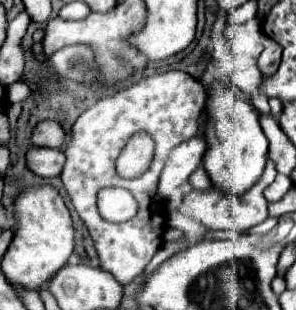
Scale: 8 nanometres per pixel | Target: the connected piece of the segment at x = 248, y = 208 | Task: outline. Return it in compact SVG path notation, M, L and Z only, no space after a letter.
M269 159L269 161L267 161L267 169L263 171L263 177L259 179L259 185L255 185L255 189L251 189L251 193L247 193L247 197L245 197L243 201L235 203L235 201L231 201L229 197L223 197L223 193L219 193L219 189L211 187L211 189L205 191L205 193L201 193L201 191L191 191L191 193L183 199L183 209L181 209L181 211L183 211L187 217L191 217L191 219L201 221L207 229L213 229L213 231L217 231L217 229L219 229L219 231L233 231L233 233L237 233L237 235L243 235L245 231L249 231L251 227L263 223L263 221L269 217L269 213L267 213L267 205L269 205L269 203L267 203L267 199L263 197L263 191L265 191L267 185L273 183L275 175L277 175L277 169L275 169L273 161Z

